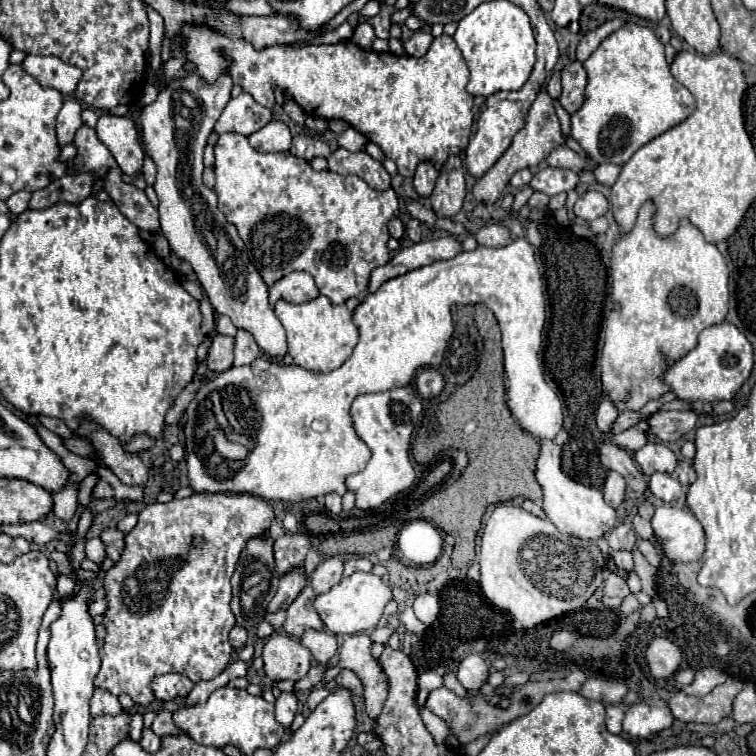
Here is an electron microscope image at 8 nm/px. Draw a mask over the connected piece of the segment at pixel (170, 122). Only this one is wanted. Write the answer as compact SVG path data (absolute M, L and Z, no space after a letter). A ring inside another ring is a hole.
M190 61L184 63L184 69L188 75L172 79L158 93L158 99L144 107L140 115L144 151L158 167L154 189L160 201L162 233L172 253L192 265L214 311L228 315L238 329L244 327L252 331L260 349L280 359L286 353L286 335L282 323L268 305L268 287L250 263L236 227L232 227L218 209L216 193L202 183L202 151L216 119L232 97L232 77L224 71L214 83L206 83Z

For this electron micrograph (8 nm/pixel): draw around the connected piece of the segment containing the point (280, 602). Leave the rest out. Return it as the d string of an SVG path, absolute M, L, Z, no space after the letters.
M300 567L296 571L290 571L288 575L282 575L280 587L278 587L274 599L268 603L266 613L274 613L278 609L288 609L288 605L298 597L298 593L306 585L308 585L308 577L306 577L306 571L300 569Z

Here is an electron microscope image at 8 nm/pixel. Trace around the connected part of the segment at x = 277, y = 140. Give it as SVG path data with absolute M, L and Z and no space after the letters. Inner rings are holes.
M270 121L248 139L256 151L288 151L292 145L292 135L284 121Z

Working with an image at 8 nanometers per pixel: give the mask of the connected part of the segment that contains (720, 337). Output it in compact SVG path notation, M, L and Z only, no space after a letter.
M718 323L706 327L698 335L698 347L694 347L686 357L674 363L666 373L664 381L672 387L678 399L690 401L696 413L712 413L712 403L718 399L732 399L742 383L752 371L752 345L738 327L732 323Z

